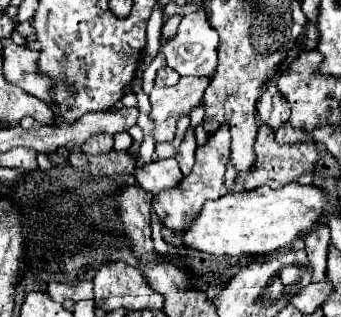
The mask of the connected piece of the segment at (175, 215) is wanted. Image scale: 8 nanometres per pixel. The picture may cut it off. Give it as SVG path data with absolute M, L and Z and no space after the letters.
M223 123L213 135L209 135L209 139L205 141L205 145L197 147L195 151L195 165L191 169L191 173L187 177L181 179L181 183L177 187L173 187L173 191L161 191L161 195L155 195L151 199L151 207L153 211L163 217L163 223L173 229L175 233L181 233L189 221L201 211L203 203L207 199L219 199L225 193L225 183L223 183L223 175L229 163L229 125Z

